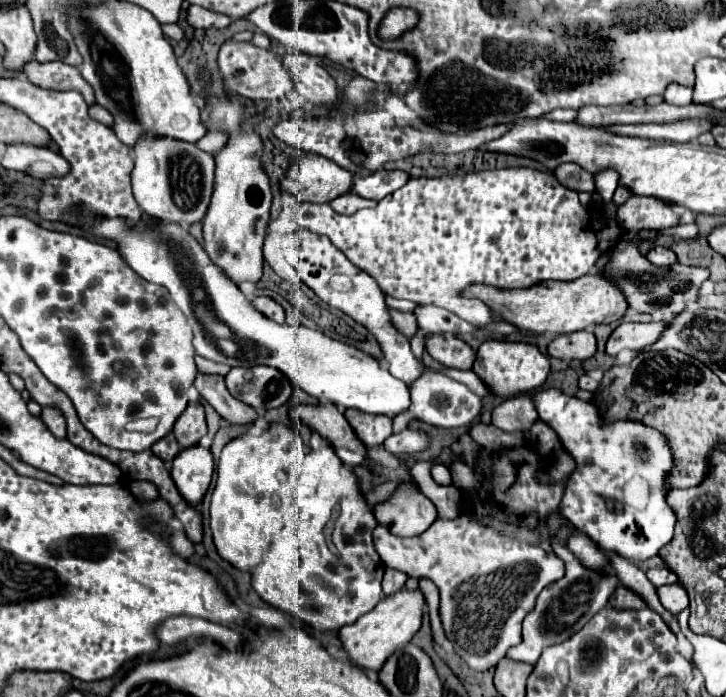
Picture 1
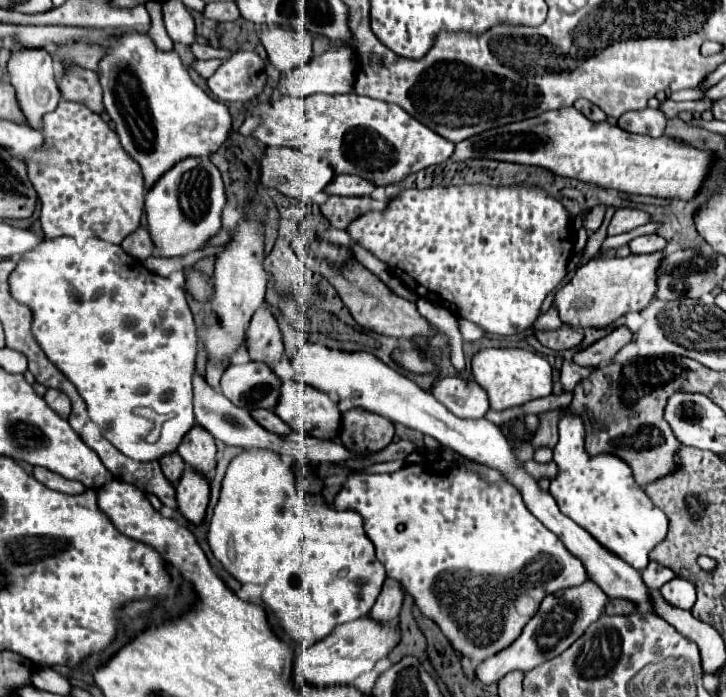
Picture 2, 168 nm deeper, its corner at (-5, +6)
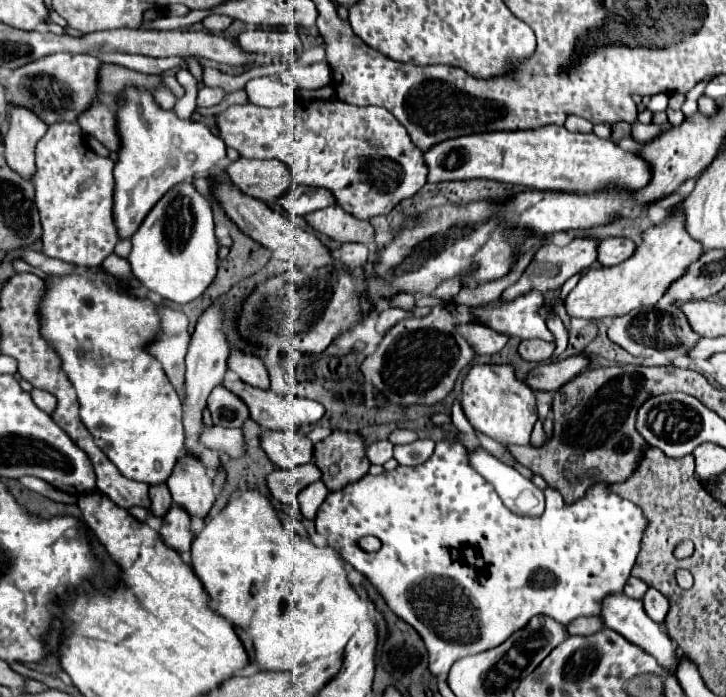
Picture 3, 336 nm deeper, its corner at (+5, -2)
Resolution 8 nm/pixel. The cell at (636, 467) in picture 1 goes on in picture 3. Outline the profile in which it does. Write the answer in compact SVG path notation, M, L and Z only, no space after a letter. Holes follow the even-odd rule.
M439 443L435 447L435 453L431 459L427 459L421 465L415 467L397 467L393 471L385 471L381 475L365 475L361 477L357 483L349 483L339 491L331 491L327 495L327 499L323 501L323 505L317 511L315 517L315 525L317 525L317 533L325 535L329 545L333 545L337 551L341 551L343 559L349 561L359 573L363 573L371 585L375 585L375 589L385 597L387 605L401 617L405 619L411 627L417 629L417 633L423 637L425 647L429 651L429 669L437 675L443 677L451 671L453 663L459 661L461 657L467 655L477 655L483 653L487 649L493 649L497 645L501 645L503 641L507 641L515 631L519 631L521 627L525 627L529 623L529 619L533 615L549 615L561 623L571 623L577 617L589 617L589 615L599 615L601 613L601 599L609 593L621 593L627 579L631 577L631 569L635 565L635 559L641 551L641 539L643 539L643 531L647 529L649 521L643 515L643 511L635 505L629 503L627 499L621 499L609 483L601 481L601 483L593 483L587 493L573 501L573 503L565 503L559 489L547 485L543 489L545 493L545 513L539 519L523 519L519 515L513 515L497 497L497 493L493 491L493 487L489 487L489 483L485 483L485 479L481 479L481 475L477 475L475 471L471 471L469 463L465 463L465 449L463 447L449 447L449 443ZM367 535L375 535L381 539L381 549L377 553L367 553L361 547L357 547L357 539L367 537Z

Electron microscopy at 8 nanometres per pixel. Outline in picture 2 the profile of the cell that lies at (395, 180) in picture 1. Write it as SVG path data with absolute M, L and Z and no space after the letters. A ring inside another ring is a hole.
M335 175L331 183L323 189L327 195L341 195L341 197L363 197L373 191L373 183L367 183L365 179L357 175Z

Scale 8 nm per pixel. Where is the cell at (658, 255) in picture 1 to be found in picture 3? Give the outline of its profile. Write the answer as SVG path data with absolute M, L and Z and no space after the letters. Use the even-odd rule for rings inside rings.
M611 237L611 239L603 239L599 243L599 257L597 261L605 267L611 265L619 265L621 261L629 259L635 253L637 245L631 239L623 239L623 237Z

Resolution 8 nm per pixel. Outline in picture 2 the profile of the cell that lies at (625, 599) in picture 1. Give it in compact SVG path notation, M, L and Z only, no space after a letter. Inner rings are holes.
M611 599L605 607L605 615L631 615L635 611L637 607L625 599Z

